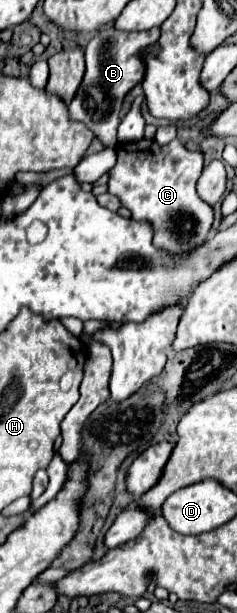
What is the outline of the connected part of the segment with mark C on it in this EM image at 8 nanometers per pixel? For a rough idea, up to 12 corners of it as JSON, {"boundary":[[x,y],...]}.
{"boundary":[[120,144],[108,192],[156,246],[186,254],[214,210],[196,194],[202,152]]}

